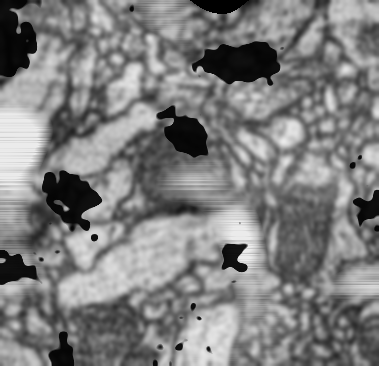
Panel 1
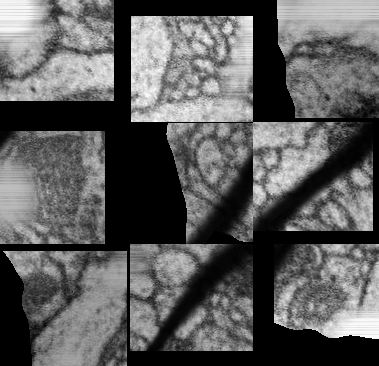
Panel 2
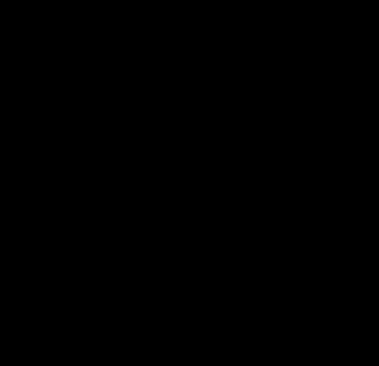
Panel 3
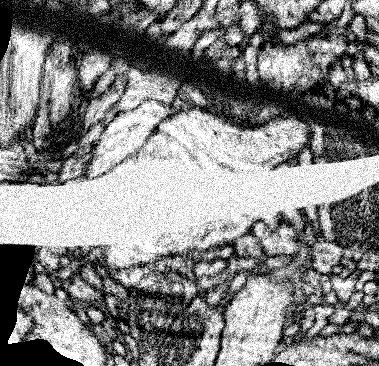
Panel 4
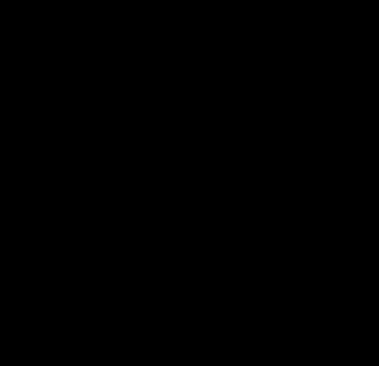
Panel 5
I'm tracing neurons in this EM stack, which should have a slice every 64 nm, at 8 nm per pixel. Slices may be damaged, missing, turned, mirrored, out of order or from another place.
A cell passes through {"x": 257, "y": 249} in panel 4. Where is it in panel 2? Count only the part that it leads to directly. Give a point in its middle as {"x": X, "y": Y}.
{"x": 335, "y": 216}

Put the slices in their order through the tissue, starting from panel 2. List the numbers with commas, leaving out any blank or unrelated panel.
2, 1, 4

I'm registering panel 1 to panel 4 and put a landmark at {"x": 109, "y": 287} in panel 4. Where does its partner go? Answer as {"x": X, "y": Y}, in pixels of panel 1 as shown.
{"x": 66, "y": 325}

